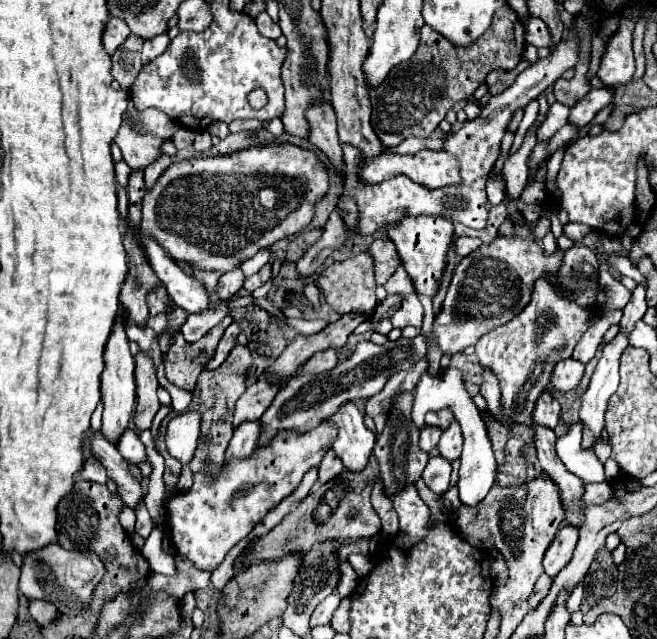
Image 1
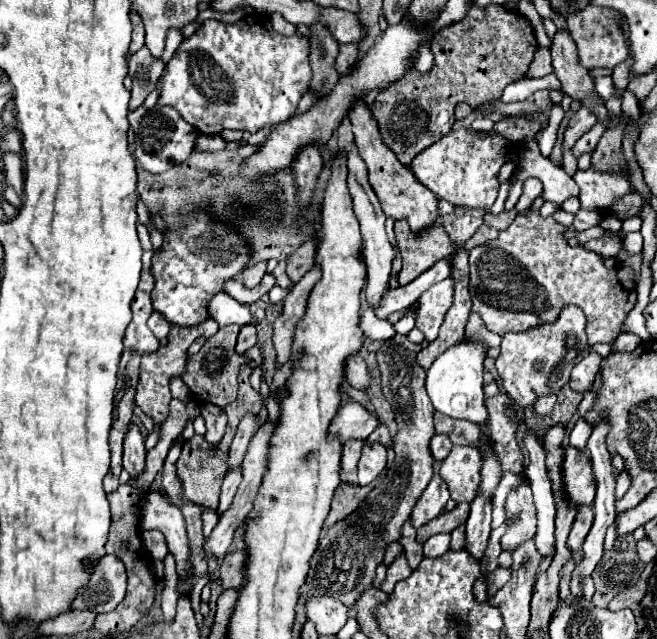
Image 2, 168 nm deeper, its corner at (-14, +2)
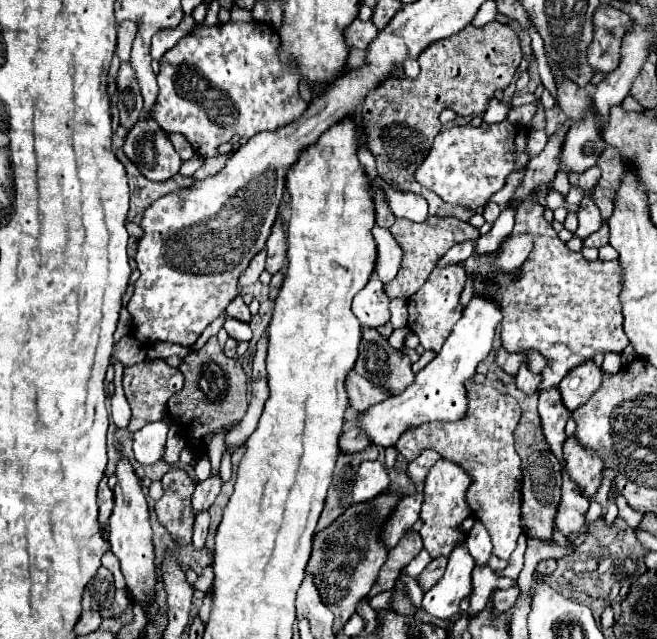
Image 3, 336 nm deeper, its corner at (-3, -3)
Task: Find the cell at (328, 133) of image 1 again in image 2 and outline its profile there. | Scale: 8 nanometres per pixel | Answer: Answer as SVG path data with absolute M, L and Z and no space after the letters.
M346 144L342 148L342 152L346 152L346 166L348 166L348 190L350 190L350 196L352 196L352 208L354 208L354 214L360 222L360 232L362 232L362 238L364 238L364 248L362 248L362 254L364 254L364 262L366 262L366 268L368 268L368 288L366 288L366 296L368 296L368 302L370 306L374 308L376 304L380 304L380 296L384 296L384 292L388 290L388 280L390 280L390 264L392 264L392 258L394 258L394 250L386 238L386 232L384 232L384 222L386 222L386 216L378 204L378 198L368 182L368 172L366 172L366 164L364 160L360 158L358 150L356 150L356 144Z

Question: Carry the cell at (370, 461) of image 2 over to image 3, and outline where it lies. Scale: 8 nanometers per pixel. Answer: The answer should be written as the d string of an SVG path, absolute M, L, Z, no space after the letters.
M363 461L357 471L357 481L353 487L353 501L367 503L389 489L387 469L379 461Z

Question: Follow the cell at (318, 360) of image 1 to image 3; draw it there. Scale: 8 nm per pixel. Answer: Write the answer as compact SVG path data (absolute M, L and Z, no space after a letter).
M355 371L349 375L349 381L347 381L347 393L349 393L349 401L351 401L351 407L355 411L367 411L369 407L385 401L391 397L389 389L383 389L371 381L367 381L365 377L359 377Z

